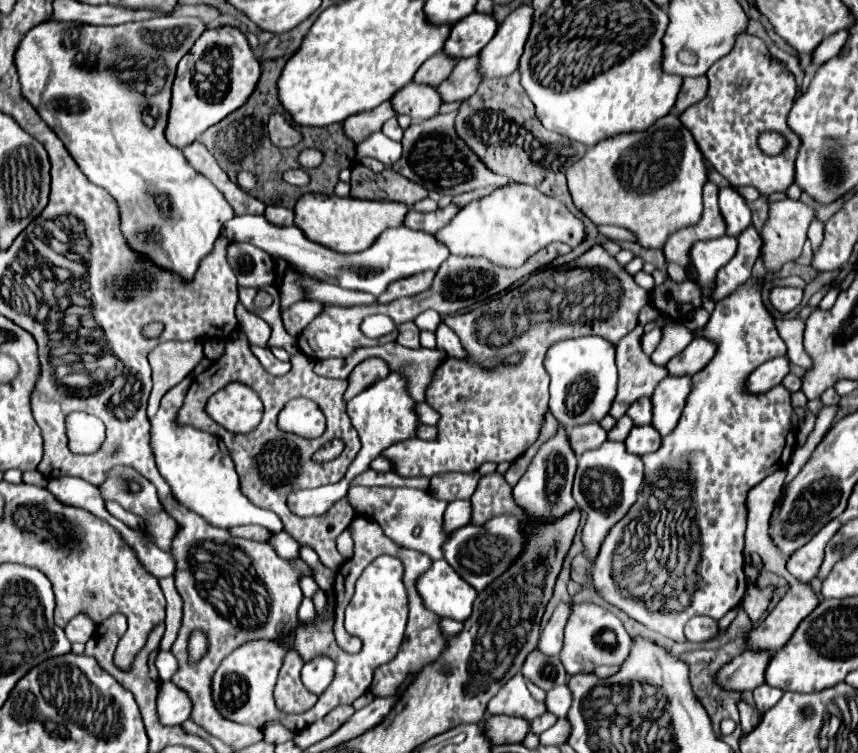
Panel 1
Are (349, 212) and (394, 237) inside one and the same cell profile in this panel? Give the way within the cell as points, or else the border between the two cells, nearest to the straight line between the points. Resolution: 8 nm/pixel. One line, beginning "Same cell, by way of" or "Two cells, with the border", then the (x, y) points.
Two cells, with the border (294, 225), (301, 228), (309, 240), (343, 254), (364, 252), (377, 241), (377, 238), (385, 230), (404, 225)

